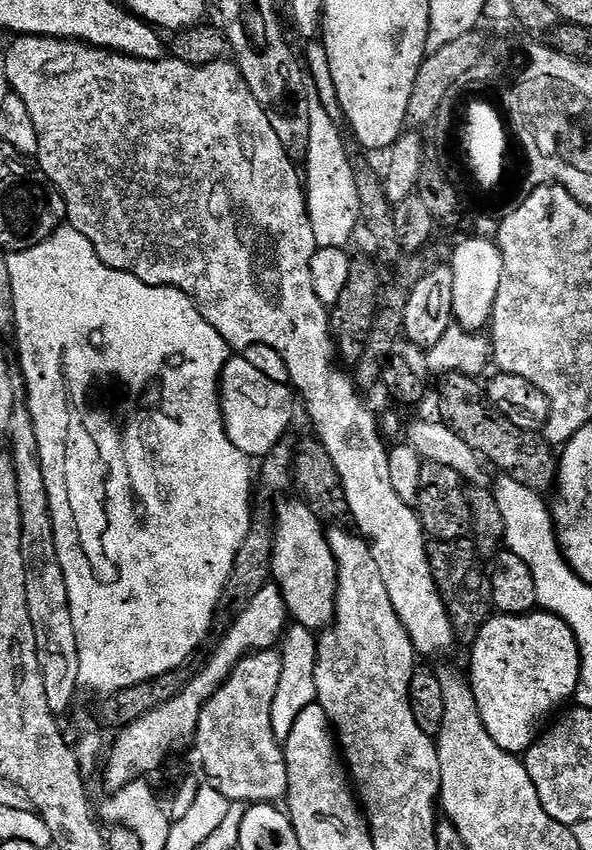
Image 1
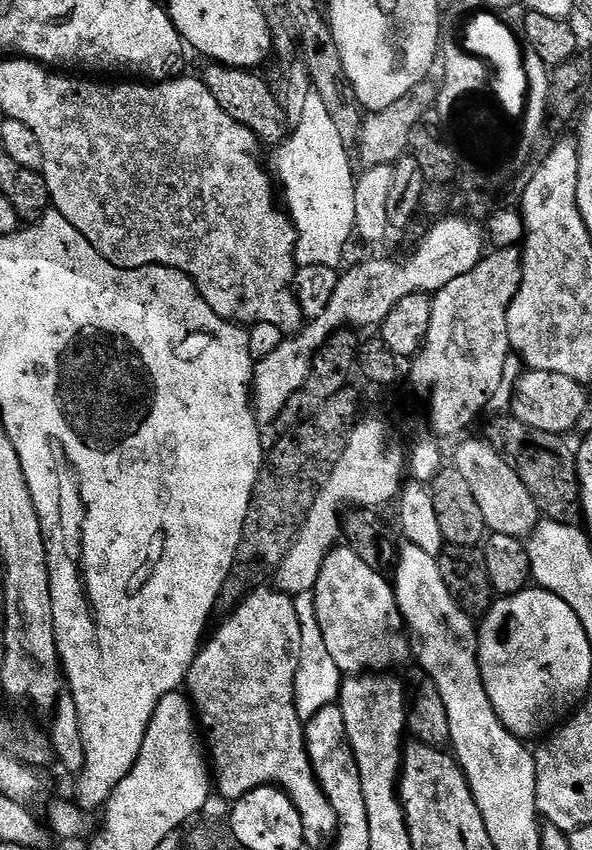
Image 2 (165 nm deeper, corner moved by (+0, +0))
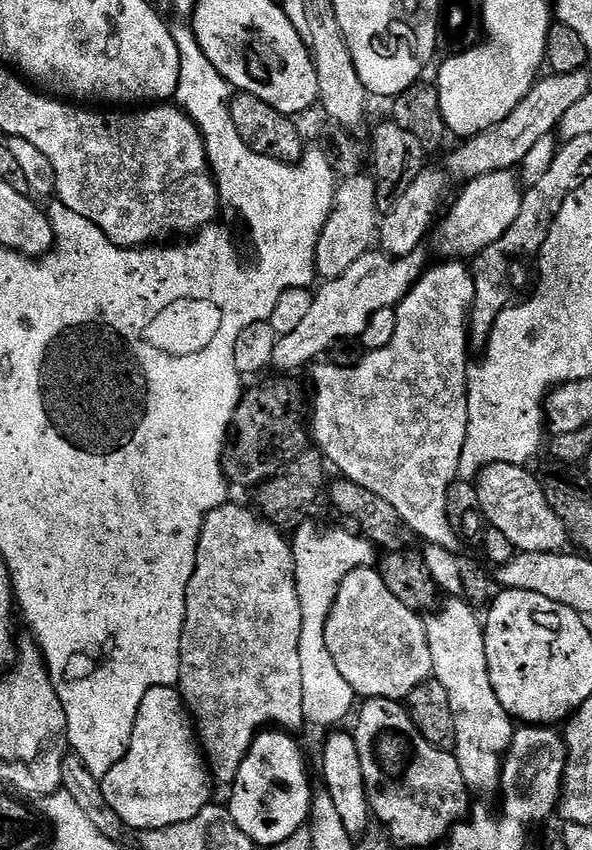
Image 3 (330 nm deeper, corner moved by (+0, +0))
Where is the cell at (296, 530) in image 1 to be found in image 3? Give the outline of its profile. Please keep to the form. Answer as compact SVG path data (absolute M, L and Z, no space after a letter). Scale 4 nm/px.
M372 566L355 568L342 578L326 622L326 650L338 666L338 674L360 698L403 701L414 686L432 676L424 620L386 590L386 582Z

